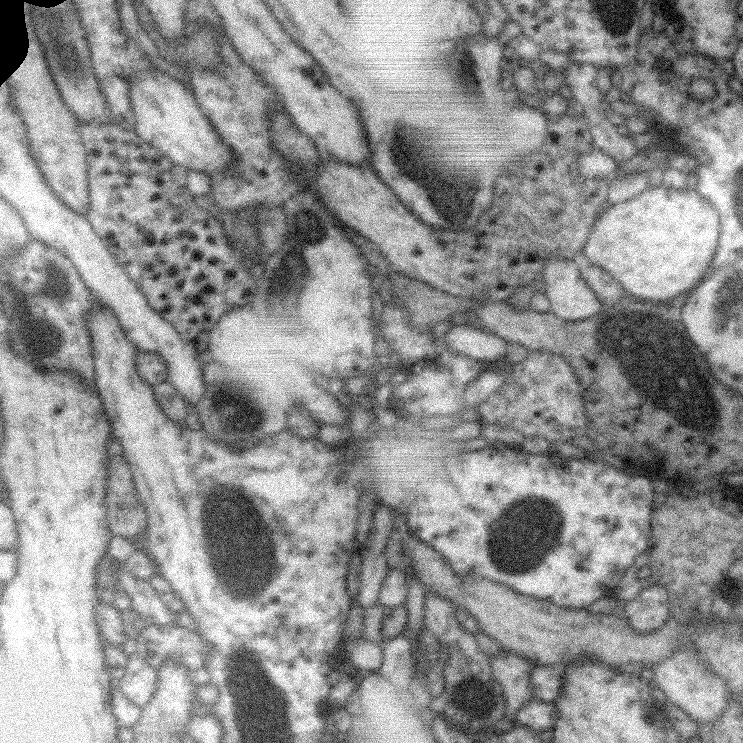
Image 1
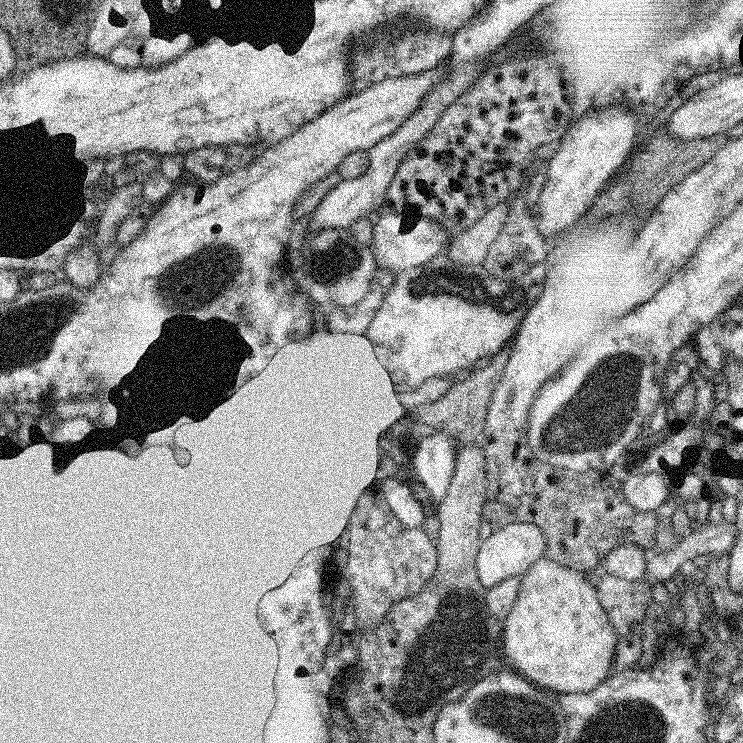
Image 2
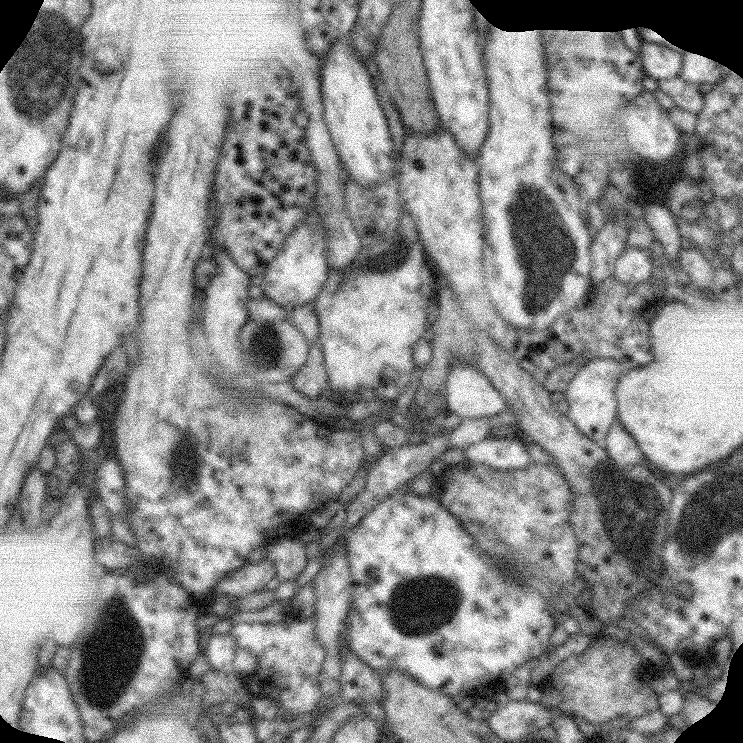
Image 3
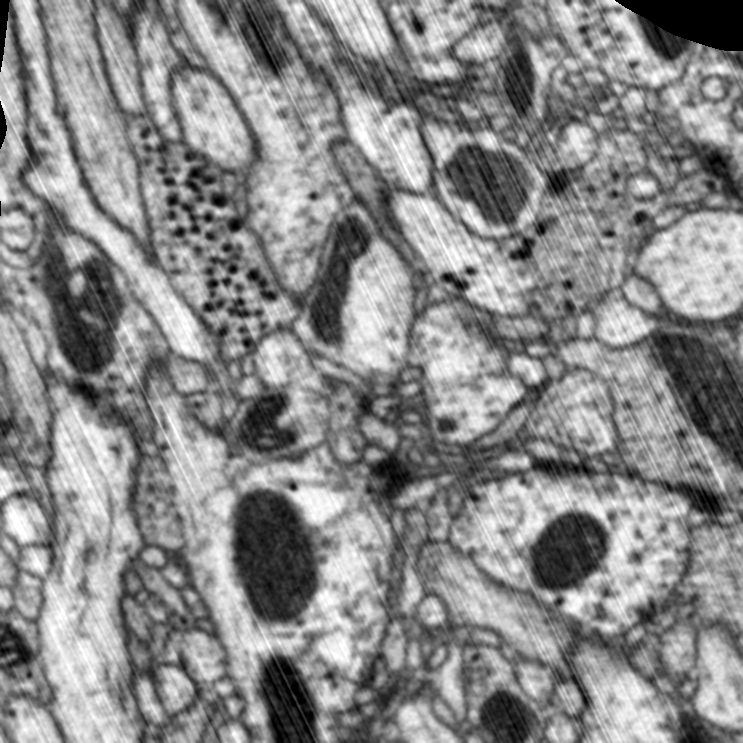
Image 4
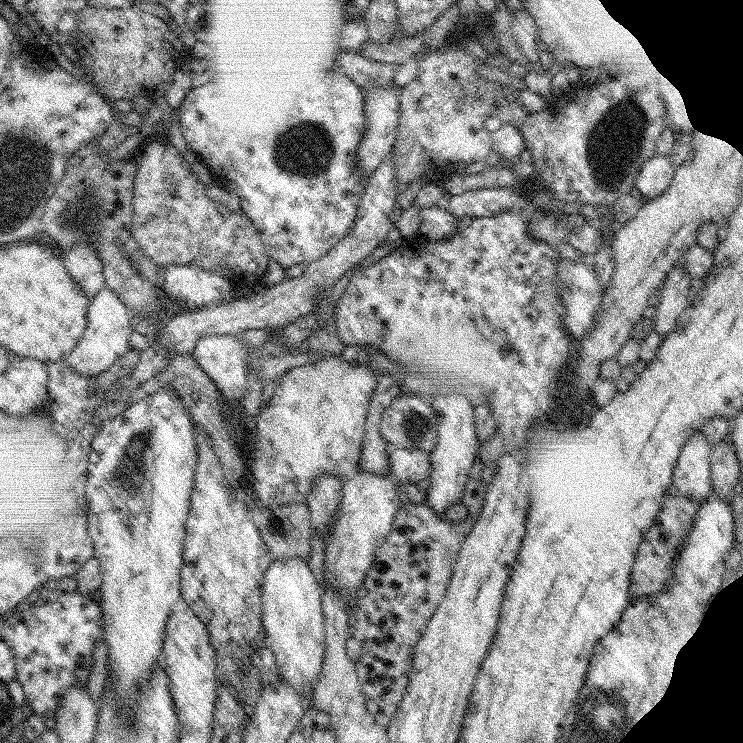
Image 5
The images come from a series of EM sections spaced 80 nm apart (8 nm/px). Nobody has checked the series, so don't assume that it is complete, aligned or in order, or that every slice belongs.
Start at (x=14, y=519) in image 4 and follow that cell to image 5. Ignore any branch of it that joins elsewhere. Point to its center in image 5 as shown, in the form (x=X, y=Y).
(x=692, y=477)

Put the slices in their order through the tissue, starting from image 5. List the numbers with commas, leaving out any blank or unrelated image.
5, 3, 2, 1, 4

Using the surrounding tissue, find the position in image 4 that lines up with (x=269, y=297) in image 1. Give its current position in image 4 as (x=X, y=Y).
(x=313, y=311)

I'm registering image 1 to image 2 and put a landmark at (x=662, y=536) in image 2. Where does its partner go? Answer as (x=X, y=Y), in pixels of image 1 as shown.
(x=573, y=130)

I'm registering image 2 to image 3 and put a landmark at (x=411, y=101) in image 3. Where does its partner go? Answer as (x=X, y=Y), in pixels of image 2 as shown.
(x=620, y=216)

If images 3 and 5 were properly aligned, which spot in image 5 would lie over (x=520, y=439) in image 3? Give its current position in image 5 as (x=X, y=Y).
(x=178, y=301)

